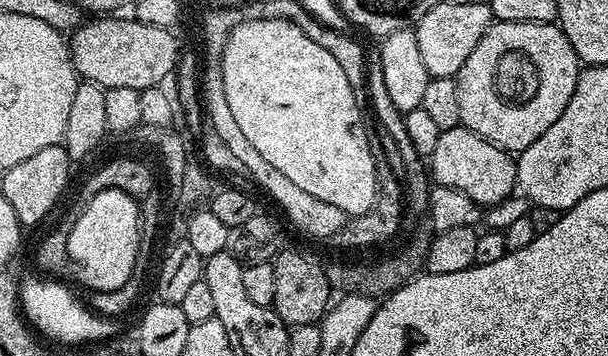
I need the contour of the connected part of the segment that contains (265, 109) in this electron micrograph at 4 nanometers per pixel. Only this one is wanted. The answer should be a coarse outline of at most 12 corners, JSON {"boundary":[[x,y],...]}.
{"boundary":[[281,16],[229,31],[240,132],[346,216],[379,163],[328,48]]}

